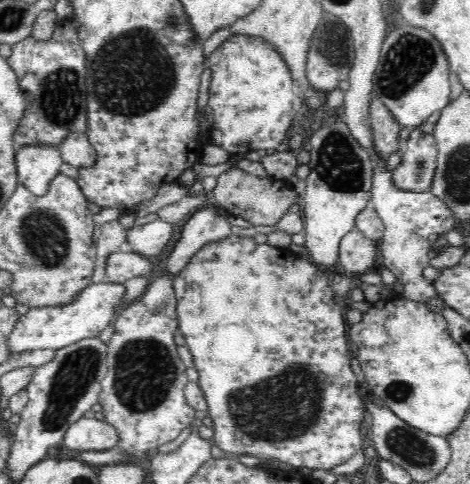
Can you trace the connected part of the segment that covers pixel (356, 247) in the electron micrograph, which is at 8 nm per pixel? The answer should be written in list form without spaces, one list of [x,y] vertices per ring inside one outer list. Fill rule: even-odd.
[[[352,228],[337,248],[337,263],[339,270],[352,274],[364,274],[370,272],[376,261],[377,242],[364,237],[358,229]]]

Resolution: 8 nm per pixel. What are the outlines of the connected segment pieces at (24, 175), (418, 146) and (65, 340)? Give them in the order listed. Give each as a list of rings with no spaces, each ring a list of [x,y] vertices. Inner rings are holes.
[[[26,143],[16,150],[17,180],[37,195],[45,193],[48,181],[60,170],[62,164],[60,149],[52,143]]]
[[[414,127],[408,140],[401,142],[402,160],[390,172],[390,182],[404,192],[424,192],[431,188],[437,167],[433,134]]]
[[[97,282],[83,286],[67,303],[54,306],[33,306],[18,317],[8,337],[10,352],[22,349],[52,349],[76,342],[86,337],[98,337],[112,323],[122,298],[126,296],[126,285],[121,282]]]

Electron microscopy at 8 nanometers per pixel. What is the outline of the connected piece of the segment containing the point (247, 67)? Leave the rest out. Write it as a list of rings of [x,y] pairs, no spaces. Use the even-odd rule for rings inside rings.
[[[232,34],[216,50],[208,54],[206,66],[210,68],[207,105],[212,110],[213,118],[209,141],[226,149],[232,156],[242,152],[246,154],[250,150],[263,153],[270,148],[280,146],[287,139],[294,118],[308,113],[307,106],[304,106],[304,102],[294,92],[294,79],[291,77],[289,66],[268,39]]]

